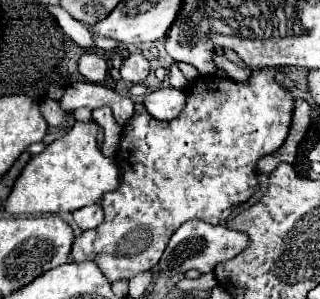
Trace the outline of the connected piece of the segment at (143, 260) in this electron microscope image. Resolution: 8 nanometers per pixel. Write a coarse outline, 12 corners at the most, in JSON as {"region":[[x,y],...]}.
{"region":[[276,68],[136,102],[104,224],[72,260],[152,270],[188,220],[224,224],[290,130]]}

